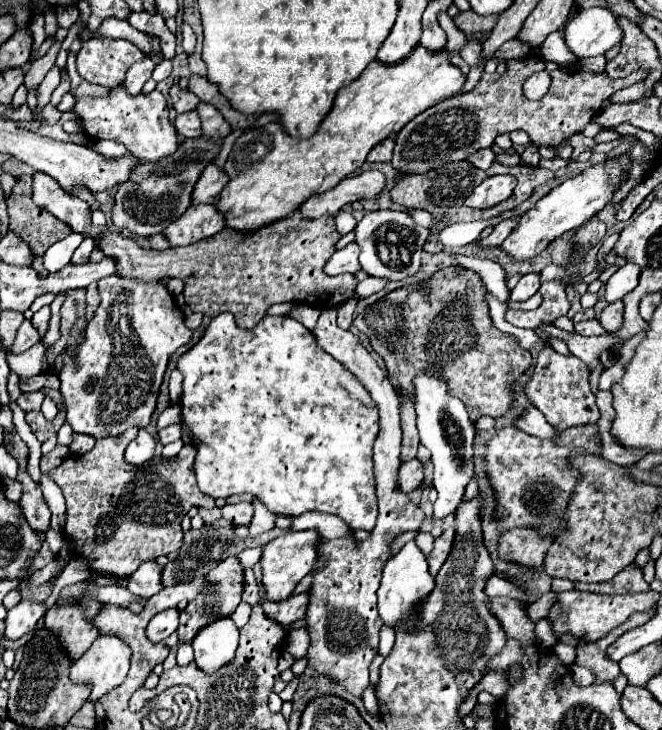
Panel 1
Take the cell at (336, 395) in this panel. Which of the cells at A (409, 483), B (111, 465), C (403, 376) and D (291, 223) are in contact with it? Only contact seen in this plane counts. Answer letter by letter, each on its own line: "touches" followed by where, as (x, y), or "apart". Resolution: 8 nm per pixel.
A: apart
B: touches (195, 475)
C: apart
D: touches (235, 321)

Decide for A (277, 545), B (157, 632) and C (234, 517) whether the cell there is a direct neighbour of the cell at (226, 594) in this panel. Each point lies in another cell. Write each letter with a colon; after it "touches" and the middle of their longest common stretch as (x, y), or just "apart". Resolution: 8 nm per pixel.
A: apart
B: touches (178, 621)
C: apart

